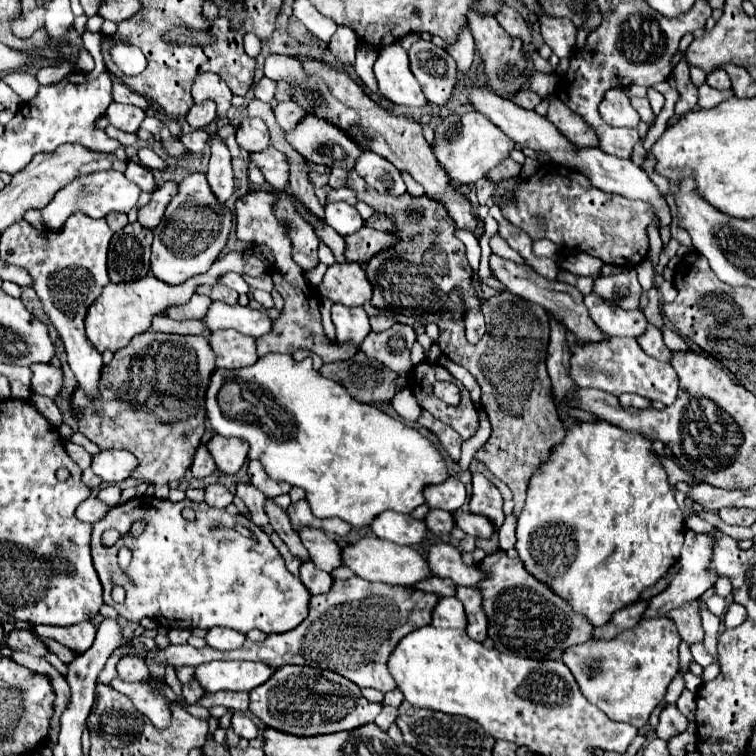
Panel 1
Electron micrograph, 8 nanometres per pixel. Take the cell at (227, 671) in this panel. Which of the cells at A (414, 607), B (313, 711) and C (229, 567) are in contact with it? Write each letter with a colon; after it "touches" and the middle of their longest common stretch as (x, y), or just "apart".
A: touches (238, 659)
B: touches (263, 682)
C: apart

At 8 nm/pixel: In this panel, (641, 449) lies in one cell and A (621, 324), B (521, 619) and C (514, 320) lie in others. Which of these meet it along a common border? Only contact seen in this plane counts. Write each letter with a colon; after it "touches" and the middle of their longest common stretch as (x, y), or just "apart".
A: apart
B: touches (555, 592)
C: touches (538, 466)

